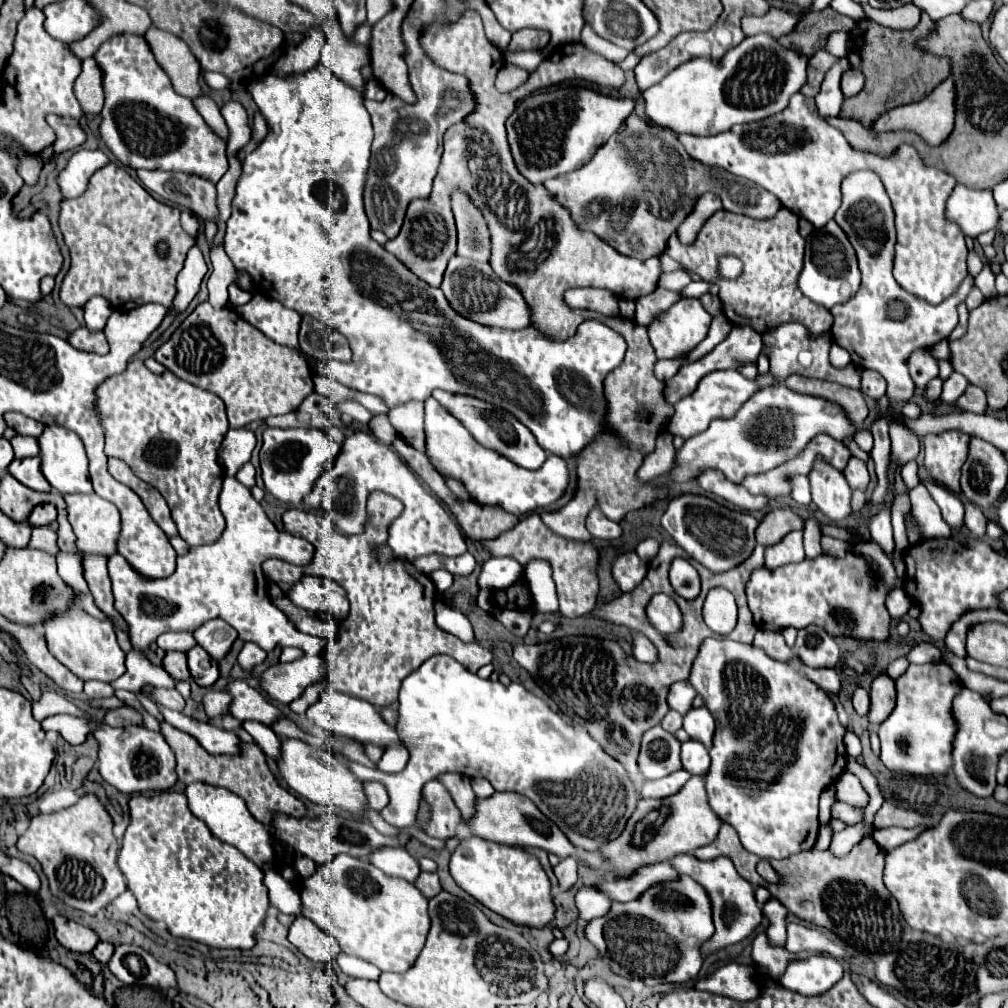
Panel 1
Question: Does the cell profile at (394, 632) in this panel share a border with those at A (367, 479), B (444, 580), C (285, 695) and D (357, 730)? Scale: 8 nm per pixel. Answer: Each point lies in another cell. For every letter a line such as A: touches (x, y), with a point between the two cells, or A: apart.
A: touches (367, 515)
B: touches (433, 585)
C: touches (307, 686)
D: touches (341, 692)

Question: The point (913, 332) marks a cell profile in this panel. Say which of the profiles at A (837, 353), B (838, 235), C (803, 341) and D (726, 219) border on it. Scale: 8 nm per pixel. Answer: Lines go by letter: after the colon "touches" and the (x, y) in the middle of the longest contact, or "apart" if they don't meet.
A: touches (845, 349)
B: touches (857, 262)
C: touches (857, 364)
D: touches (833, 319)

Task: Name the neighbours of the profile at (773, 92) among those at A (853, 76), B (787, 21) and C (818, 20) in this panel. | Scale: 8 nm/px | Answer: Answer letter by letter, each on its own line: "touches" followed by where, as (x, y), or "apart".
A: apart
B: touches (764, 32)
C: touches (793, 48)

